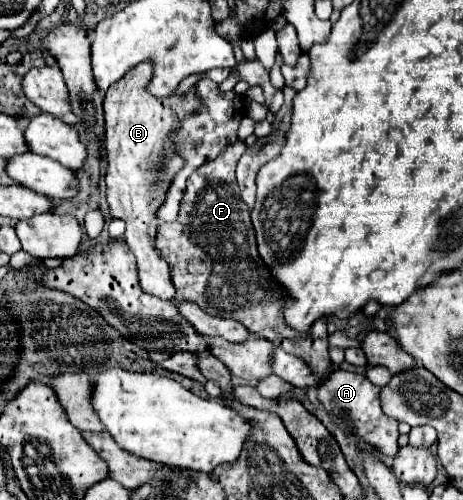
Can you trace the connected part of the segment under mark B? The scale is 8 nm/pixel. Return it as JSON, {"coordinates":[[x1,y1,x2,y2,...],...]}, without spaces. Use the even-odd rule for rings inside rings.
{"coordinates":[[139,63,121,81,111,85,111,89,105,95,105,183,111,219,123,219,127,223,123,241,137,259,139,285,143,293,171,301,175,297,175,287,169,277,169,267,167,261,163,261,159,251,155,249,155,233,159,223,155,219,155,209,161,205,171,179,183,167,183,159,177,151,173,151,169,139,177,133,177,127,181,125,183,117,191,113,191,109,195,109,201,101,191,91,185,95,173,93,169,97,153,97,145,89,151,81,151,75,151,65]]}

